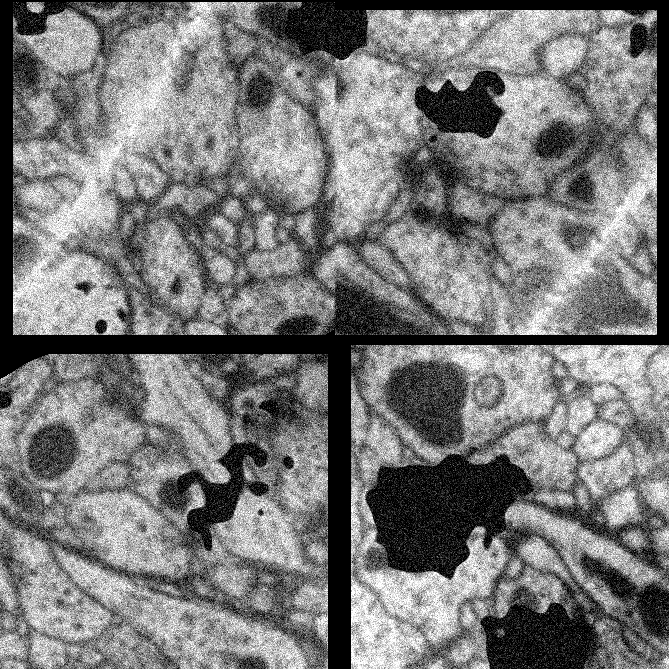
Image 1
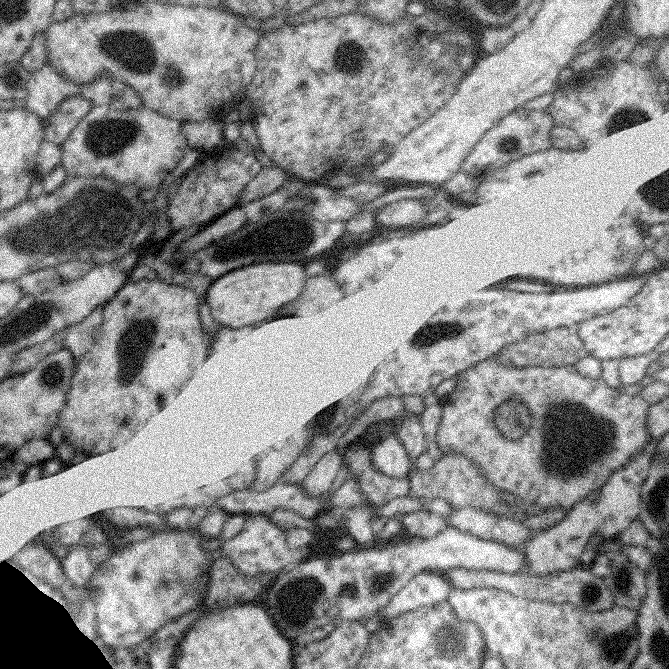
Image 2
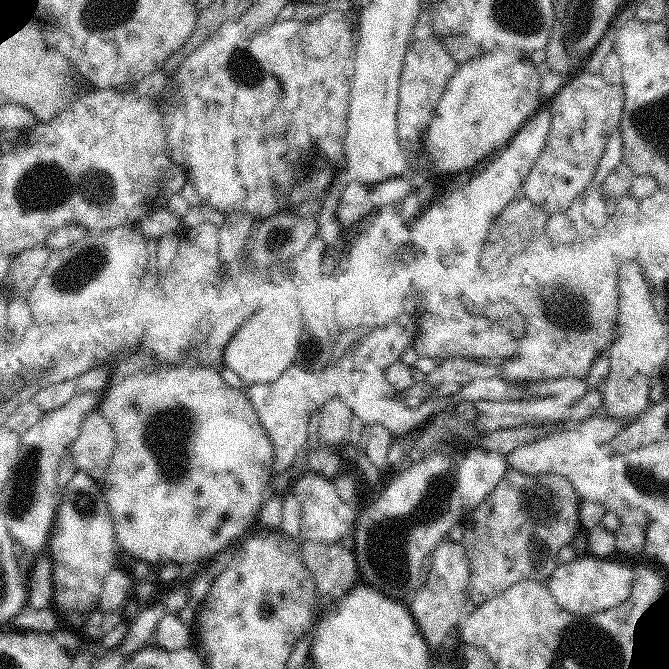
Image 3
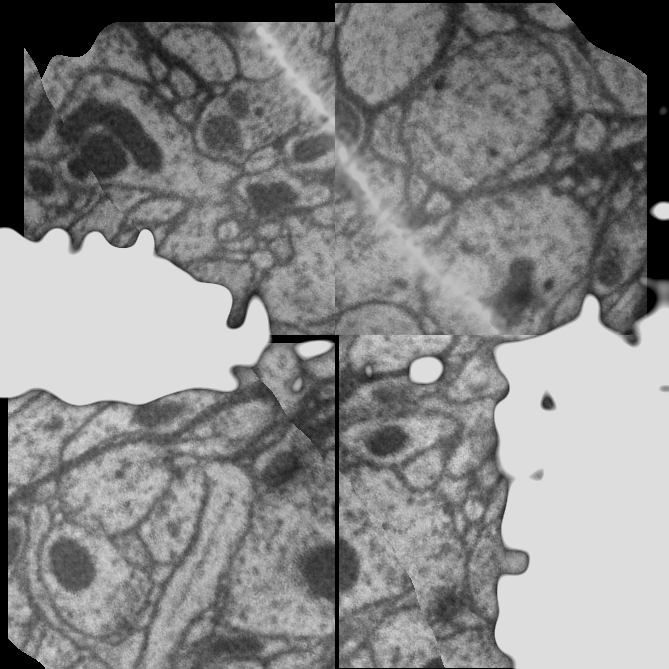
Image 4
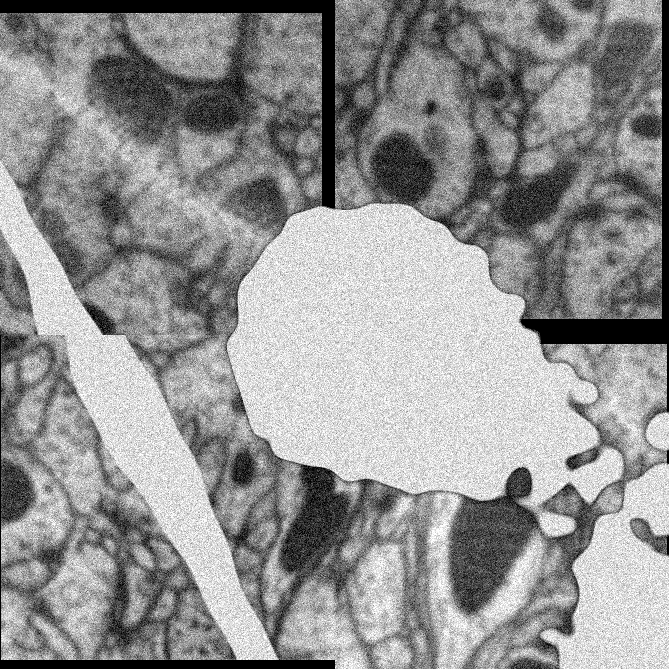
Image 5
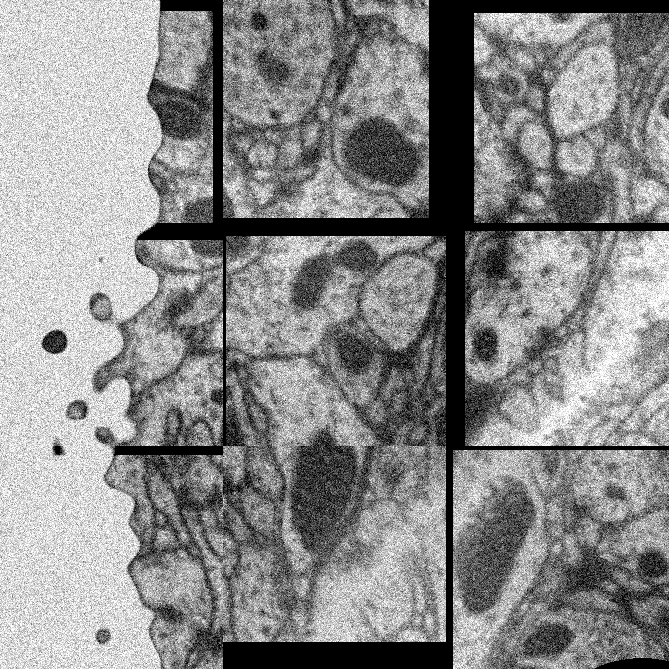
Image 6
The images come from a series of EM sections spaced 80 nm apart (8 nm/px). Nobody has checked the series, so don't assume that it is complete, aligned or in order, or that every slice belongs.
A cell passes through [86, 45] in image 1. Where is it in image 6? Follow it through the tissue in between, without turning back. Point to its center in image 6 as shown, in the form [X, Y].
[395, 304]

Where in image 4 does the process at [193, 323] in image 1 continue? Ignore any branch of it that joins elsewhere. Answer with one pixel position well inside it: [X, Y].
[554, 15]

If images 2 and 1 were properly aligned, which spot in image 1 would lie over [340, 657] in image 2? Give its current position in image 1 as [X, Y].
[615, 659]

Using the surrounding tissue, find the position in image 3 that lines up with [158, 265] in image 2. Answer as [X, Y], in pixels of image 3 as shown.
[152, 360]

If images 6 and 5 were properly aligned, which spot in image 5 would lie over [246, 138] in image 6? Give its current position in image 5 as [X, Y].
[296, 126]

